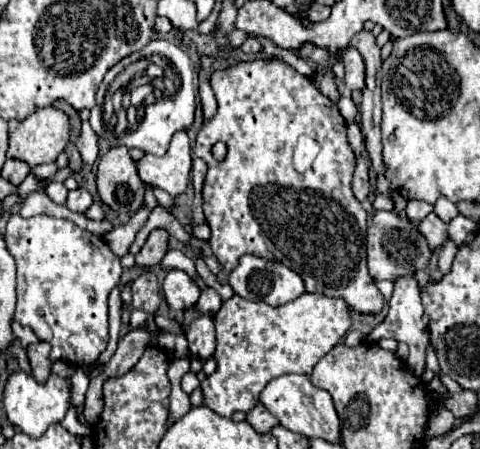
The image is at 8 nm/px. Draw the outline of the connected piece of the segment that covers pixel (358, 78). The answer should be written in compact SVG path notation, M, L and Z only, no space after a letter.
M347 47L347 51L341 57L345 65L345 83L349 89L363 89L365 87L365 65L357 49Z

